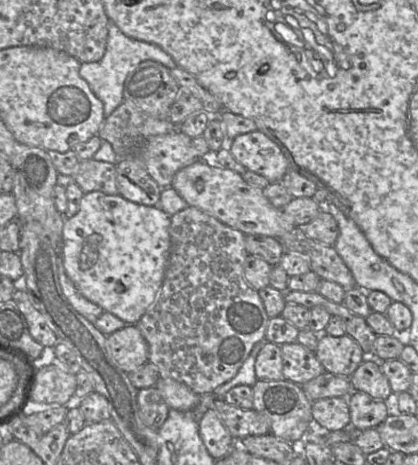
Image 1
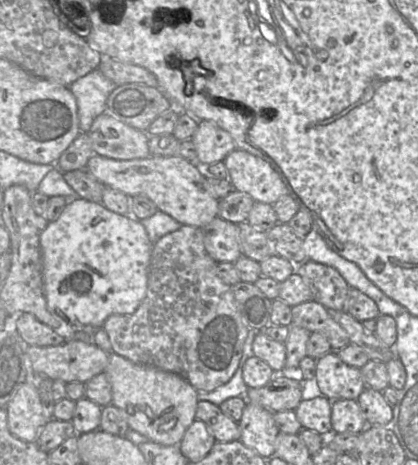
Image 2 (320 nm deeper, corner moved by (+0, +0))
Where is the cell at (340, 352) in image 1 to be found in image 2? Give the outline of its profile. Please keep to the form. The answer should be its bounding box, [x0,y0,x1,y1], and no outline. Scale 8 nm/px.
[316,351,367,401]

